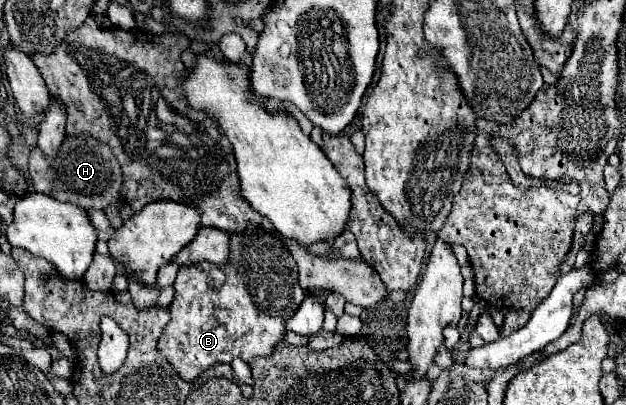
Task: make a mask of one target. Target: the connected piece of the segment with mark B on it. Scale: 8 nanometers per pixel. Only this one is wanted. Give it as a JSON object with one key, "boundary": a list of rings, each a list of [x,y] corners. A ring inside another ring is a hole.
{"boundary":[[[249,223],[243,233],[229,231],[229,239],[231,249],[229,261],[225,265],[213,267],[211,263],[197,263],[181,267],[173,285],[175,299],[169,305],[171,321],[159,337],[157,349],[187,381],[195,381],[197,375],[215,363],[231,363],[233,357],[249,361],[257,355],[269,355],[273,345],[277,345],[285,333],[285,319],[297,311],[305,297],[297,283],[297,267],[293,267],[293,259],[289,259],[289,251],[285,251],[283,239],[279,235],[259,229],[257,223]],[[213,269],[221,269],[225,279],[211,279]]]}

